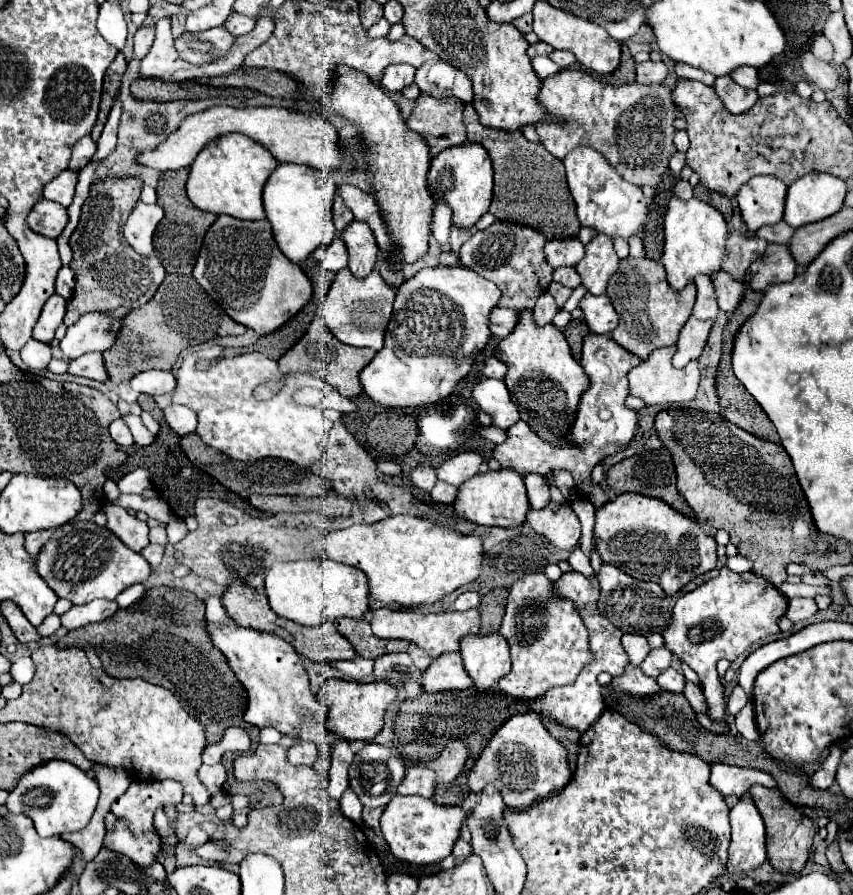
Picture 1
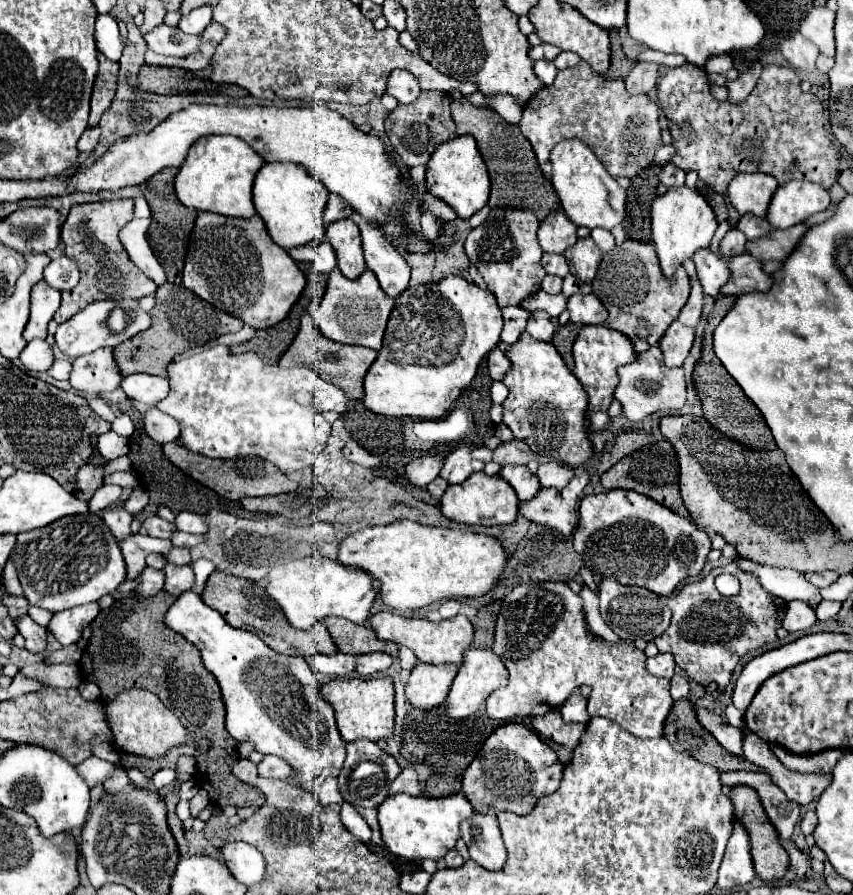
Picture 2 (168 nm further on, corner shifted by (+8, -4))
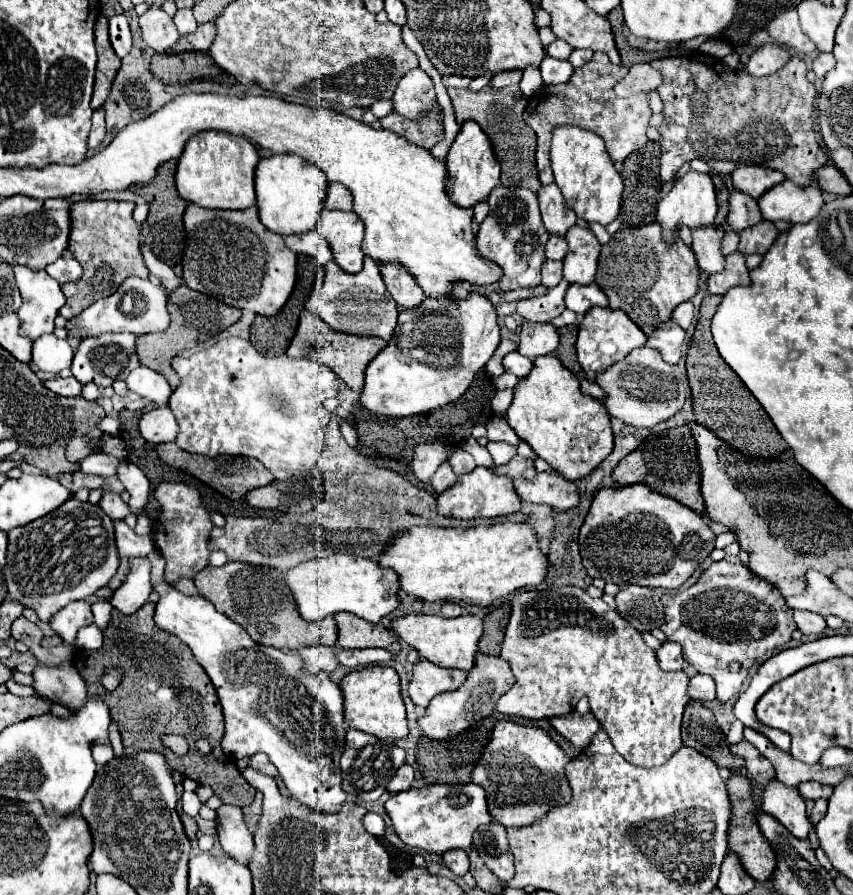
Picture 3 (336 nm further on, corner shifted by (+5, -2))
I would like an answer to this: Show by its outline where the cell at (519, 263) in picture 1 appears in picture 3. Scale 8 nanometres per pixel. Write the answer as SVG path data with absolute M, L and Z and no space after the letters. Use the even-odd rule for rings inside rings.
M497 185L487 201L491 211L479 227L477 249L485 259L503 267L505 275L499 281L499 287L503 291L509 291L541 285L541 265L545 261L545 243L549 239L549 233L545 231L539 215L537 195L523 187Z

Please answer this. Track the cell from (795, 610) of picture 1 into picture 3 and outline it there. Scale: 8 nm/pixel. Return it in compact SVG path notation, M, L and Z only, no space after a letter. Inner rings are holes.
M795 611L795 623L803 635L821 635L827 629L825 619L811 611Z

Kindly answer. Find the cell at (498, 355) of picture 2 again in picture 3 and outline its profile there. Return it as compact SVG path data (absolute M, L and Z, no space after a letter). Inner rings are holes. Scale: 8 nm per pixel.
M517 351L507 353L505 359L503 359L503 365L505 365L507 373L513 373L517 377L527 377L529 371L533 369L533 361L527 359L527 357L523 357L523 355L519 355Z

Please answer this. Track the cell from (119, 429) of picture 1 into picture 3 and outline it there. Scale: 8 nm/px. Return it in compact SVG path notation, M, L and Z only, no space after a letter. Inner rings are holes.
M121 461L117 475L119 475L121 483L125 485L125 489L129 491L129 495L131 495L131 499L129 499L129 503L127 503L127 505L131 507L131 515L137 517L139 511L147 505L149 491L151 491L149 481L147 481L147 477L139 471L137 465L127 463L127 461Z

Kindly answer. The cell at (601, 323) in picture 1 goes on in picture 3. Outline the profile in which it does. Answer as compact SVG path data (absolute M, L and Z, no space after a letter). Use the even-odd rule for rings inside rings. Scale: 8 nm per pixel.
M591 283L591 285L569 285L569 289L565 293L565 305L567 305L567 309L575 311L581 317L591 307L595 307L595 305L603 307L609 303L607 303L605 293L595 283Z

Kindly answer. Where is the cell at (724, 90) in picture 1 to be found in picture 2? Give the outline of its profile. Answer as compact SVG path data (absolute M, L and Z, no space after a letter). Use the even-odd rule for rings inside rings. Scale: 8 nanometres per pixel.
M756 63L748 73L742 73L738 79L728 79L724 75L718 75L718 73L708 73L708 81L710 85L720 85L720 87L726 87L728 89L728 101L734 103L734 105L740 105L744 103L744 99L752 93L752 89L756 87L756 81L758 81L758 75L762 71L762 65Z

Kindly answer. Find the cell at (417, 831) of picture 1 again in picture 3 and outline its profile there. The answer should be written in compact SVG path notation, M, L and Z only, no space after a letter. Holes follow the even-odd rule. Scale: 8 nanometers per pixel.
M475 783L467 785L427 785L421 789L407 789L393 795L385 809L393 821L393 827L403 843L427 853L445 853L451 849L469 851L473 845L473 833L479 825L493 821L487 809L487 797L483 787Z

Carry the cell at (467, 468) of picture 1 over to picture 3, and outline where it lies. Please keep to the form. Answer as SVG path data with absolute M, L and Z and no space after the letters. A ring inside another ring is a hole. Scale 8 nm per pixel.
M455 449L453 455L449 457L449 463L451 463L451 467L453 467L453 471L457 475L465 475L465 473L469 473L469 471L475 469L473 457L467 451L463 451L463 449Z

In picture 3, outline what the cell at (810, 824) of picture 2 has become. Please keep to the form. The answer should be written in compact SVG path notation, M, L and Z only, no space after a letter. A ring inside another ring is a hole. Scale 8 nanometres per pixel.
M815 799L815 805L813 805L811 813L809 813L813 825L815 825L819 819L823 819L825 813L827 813L827 801L825 801L825 799Z

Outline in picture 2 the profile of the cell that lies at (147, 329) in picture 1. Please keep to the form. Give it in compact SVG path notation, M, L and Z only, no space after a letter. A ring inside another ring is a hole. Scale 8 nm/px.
M166 281L156 289L154 297L156 297L156 305L150 311L152 327L114 347L116 365L120 367L120 373L124 377L132 373L150 373L150 375L166 377L166 365L174 359L174 355L204 345L210 339L218 339L220 335L236 333L242 329L240 319L212 307L210 303L206 303L204 299L200 299L198 295L194 295L182 285L174 285Z

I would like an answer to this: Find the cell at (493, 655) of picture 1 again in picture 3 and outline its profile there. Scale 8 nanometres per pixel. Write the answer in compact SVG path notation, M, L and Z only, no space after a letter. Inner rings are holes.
M477 653L475 667L469 671L463 687L437 695L431 701L431 705L427 707L427 713L417 719L419 729L423 731L425 737L429 737L433 741L443 741L451 735L457 735L457 733L469 729L473 723L479 723L481 719L489 717L493 713L499 697L503 693L507 693L511 689L511 685L513 685L513 671L503 657Z

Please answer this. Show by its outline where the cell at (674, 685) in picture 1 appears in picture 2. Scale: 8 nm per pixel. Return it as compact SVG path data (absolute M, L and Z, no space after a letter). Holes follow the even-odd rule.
M674 675L670 679L670 695L672 699L684 699L688 695L688 683L684 675Z

